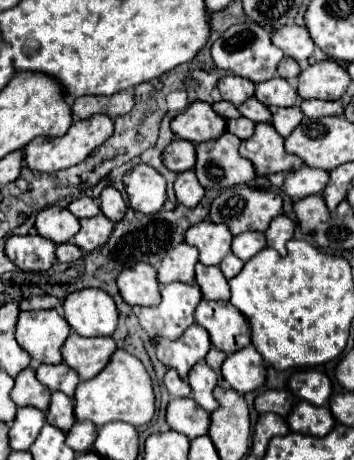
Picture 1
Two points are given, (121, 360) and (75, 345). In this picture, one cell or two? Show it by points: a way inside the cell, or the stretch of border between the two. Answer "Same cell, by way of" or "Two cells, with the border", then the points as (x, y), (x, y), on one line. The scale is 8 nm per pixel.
Two cells, with the border (81, 380), (89, 380), (90, 378), (94, 378), (94, 376), (97, 376), (108, 365), (108, 362), (110, 361), (112, 354), (117, 349)

